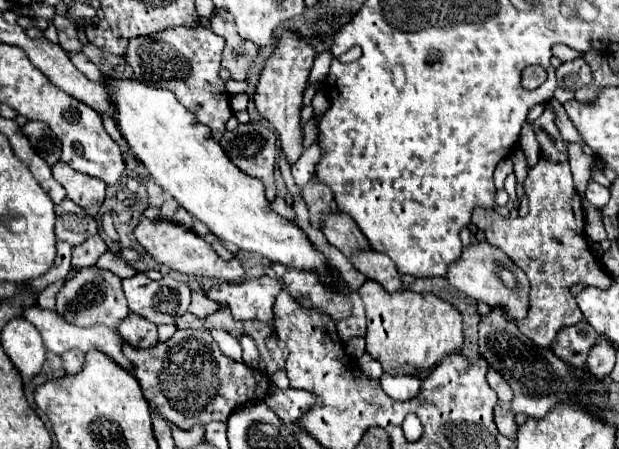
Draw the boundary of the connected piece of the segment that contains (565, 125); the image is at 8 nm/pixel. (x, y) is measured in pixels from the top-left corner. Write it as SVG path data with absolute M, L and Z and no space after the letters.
M552 99L552 101L550 101L550 105L552 105L552 107L554 107L554 111L556 111L556 123L558 123L558 129L560 129L562 139L564 139L564 141L570 141L570 143L576 143L576 145L584 145L584 141L582 141L580 133L576 131L576 127L572 125L572 121L568 119L568 115L566 115L564 107L562 107L556 99Z

